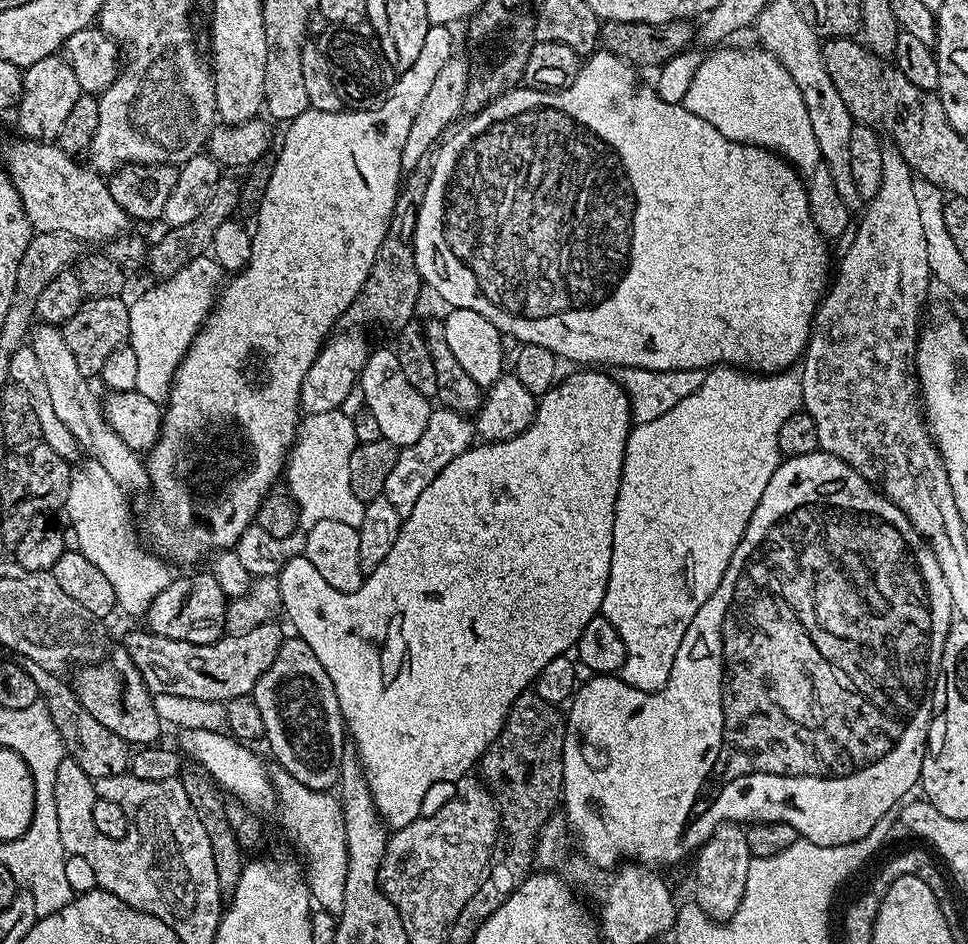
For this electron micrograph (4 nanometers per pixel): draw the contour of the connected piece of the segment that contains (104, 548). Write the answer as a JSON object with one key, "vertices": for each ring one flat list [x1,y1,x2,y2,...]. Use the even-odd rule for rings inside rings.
{"vertices":[[91,458,85,461,72,471,70,491,62,509,68,520,67,525,77,533,77,551,109,579,117,607,122,612,124,610,132,616,141,617,147,613,154,598,169,585,172,573,157,553,149,549,146,551,137,543,125,489,114,482,98,461]]}

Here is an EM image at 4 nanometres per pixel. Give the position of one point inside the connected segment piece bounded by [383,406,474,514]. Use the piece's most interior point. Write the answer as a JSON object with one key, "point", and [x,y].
{"point":[448,433]}

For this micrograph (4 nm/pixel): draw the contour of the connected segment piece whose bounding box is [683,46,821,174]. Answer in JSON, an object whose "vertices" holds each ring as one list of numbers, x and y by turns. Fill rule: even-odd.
{"vertices":[[720,46,704,56,702,66,694,74,690,82,690,90,686,90,683,106,690,114,698,114,710,126,718,130,726,138,738,144,754,144,757,148,769,149,791,162,801,173,811,173,821,163,818,142,814,138,814,126,810,126,810,114,806,110,806,102,802,102,802,94,794,84,794,78,763,46,756,48,728,48]]}

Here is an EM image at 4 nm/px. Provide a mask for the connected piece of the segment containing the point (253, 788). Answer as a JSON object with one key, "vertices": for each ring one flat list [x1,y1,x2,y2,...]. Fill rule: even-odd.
{"vertices":[[181,728,175,733,175,747,185,757,197,760,199,767,209,776,229,797,235,798,246,808,264,814,268,807,274,804,274,789,269,769,251,752,247,743,241,742,229,735,201,728]]}

